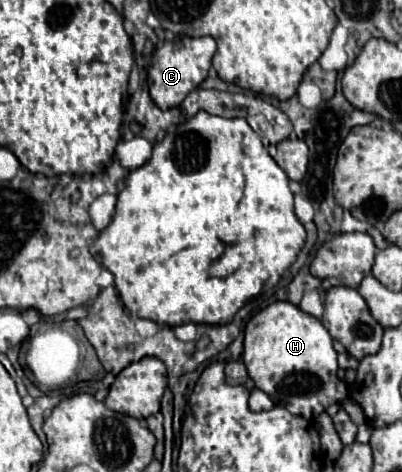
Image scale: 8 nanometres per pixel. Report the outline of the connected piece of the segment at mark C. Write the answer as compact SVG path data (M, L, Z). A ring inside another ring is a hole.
M176 37L174 41L166 41L162 47L158 47L148 67L148 87L154 103L160 109L178 107L184 101L184 97L208 77L214 53L216 41L212 37Z

